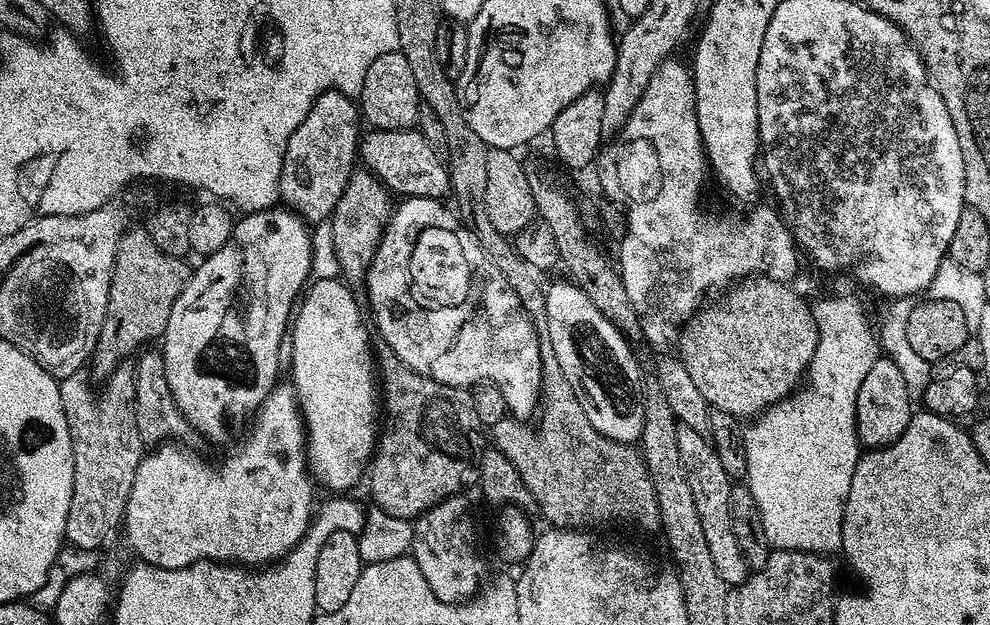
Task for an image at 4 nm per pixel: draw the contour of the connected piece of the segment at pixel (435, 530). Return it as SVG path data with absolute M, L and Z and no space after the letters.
M457 494L427 508L421 516L415 517L412 529L410 555L418 570L422 570L422 578L426 578L432 593L447 604L463 602L477 595L482 588L480 579L484 576L484 560L476 545L476 524L464 498Z

